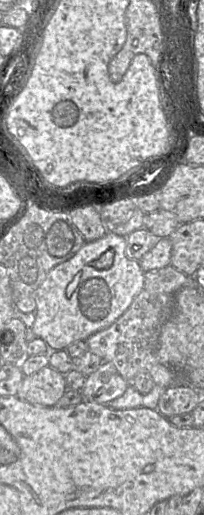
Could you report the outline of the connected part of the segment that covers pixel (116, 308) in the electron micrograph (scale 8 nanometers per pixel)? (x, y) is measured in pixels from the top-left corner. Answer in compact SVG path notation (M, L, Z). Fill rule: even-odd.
M107 232L103 237L95 241L85 242L72 257L54 266L36 290L36 309L34 311L36 318L32 326L34 335L46 342L49 347L49 351L66 350L66 348L74 342L86 341L86 339L94 333L112 325L129 308L133 299L143 287L144 273L145 272L142 270L138 260L129 258L126 255L126 236L119 236L114 233Z

